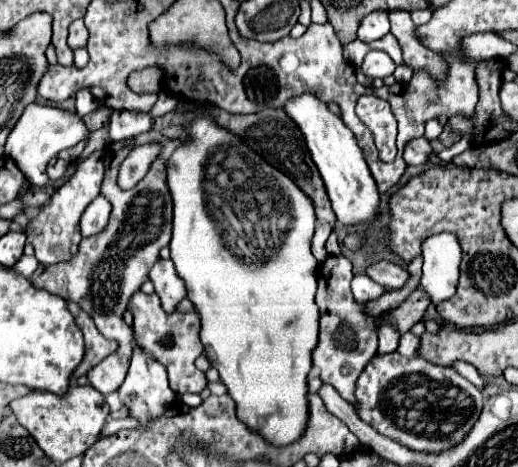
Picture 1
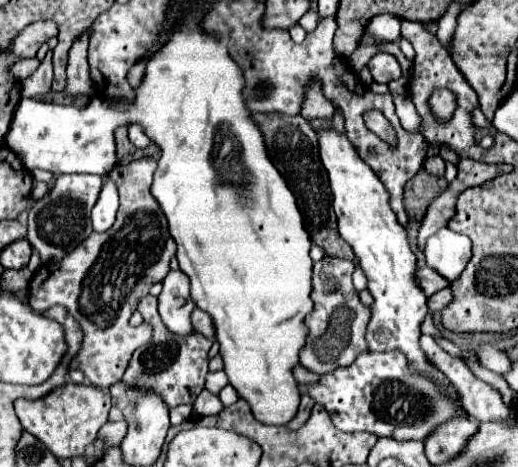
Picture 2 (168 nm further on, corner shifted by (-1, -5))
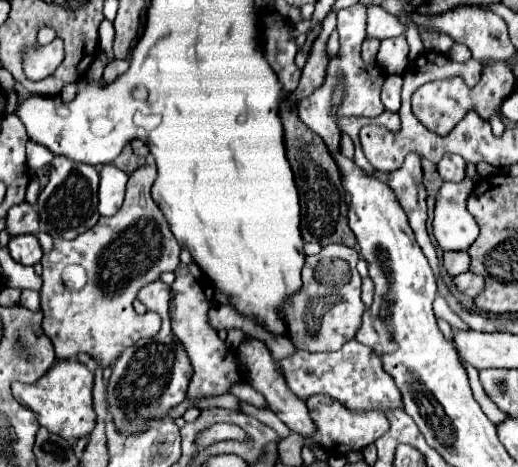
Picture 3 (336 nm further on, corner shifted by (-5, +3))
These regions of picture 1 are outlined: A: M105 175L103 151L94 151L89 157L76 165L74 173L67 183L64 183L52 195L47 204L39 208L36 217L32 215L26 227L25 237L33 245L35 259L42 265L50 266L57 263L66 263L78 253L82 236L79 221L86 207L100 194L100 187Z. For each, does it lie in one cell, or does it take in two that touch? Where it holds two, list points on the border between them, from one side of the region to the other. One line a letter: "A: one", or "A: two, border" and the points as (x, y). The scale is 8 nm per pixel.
A: one

